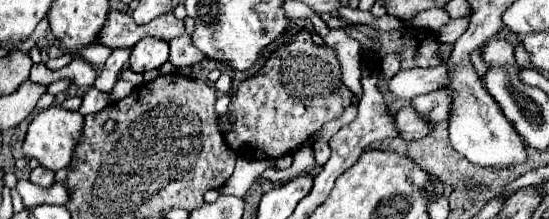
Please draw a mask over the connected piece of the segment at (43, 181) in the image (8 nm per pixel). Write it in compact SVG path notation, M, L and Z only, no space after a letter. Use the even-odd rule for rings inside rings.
M37 166L37 168L31 172L31 178L29 178L29 182L37 184L37 186L43 186L43 188L51 186L53 180L55 180L55 172L49 170L49 168L43 168L43 166Z

